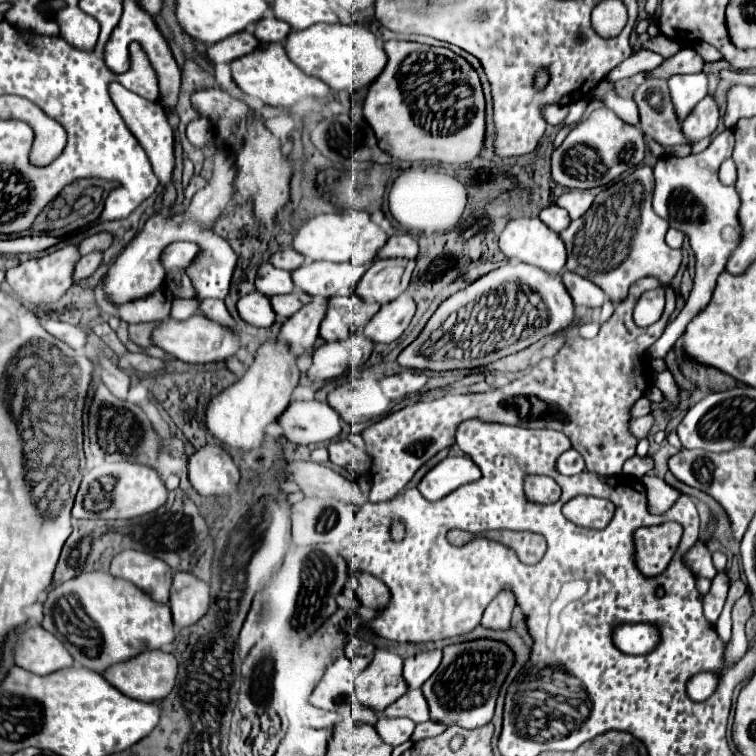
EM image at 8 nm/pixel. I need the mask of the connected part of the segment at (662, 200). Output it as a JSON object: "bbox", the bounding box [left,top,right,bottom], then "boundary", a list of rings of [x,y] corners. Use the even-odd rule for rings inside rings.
{"bbox":[648,130,740,358],"boundary":[[[724,130],[718,134],[710,146],[700,154],[690,154],[686,158],[678,156],[662,156],[654,166],[654,212],[664,218],[670,226],[682,230],[690,238],[690,246],[696,252],[696,274],[694,274],[694,288],[682,312],[670,322],[660,336],[648,350],[650,358],[666,358],[672,350],[676,340],[686,332],[690,320],[710,302],[712,288],[716,286],[718,274],[724,270],[730,252],[738,246],[740,240],[740,224],[738,224],[738,206],[740,198],[734,186],[724,186],[718,180],[720,164],[732,156],[734,150],[734,136],[732,130]]]}

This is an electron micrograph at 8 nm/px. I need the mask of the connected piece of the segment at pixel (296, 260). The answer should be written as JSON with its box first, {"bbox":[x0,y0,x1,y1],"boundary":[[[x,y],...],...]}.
{"bbox":[270,248,306,272],"boundary":[[[288,248],[288,250],[276,252],[276,254],[270,258],[270,264],[274,264],[276,268],[282,268],[282,270],[292,272],[292,270],[296,270],[298,266],[302,266],[304,260],[306,260],[306,258],[304,258],[300,252],[294,252],[292,248]]]}

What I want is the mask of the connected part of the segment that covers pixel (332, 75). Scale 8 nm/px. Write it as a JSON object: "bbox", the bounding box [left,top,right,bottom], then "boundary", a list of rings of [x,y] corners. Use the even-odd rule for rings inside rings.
{"bbox":[284,24,388,92],"boundary":[[[314,24],[310,30],[290,32],[284,48],[298,68],[308,76],[318,76],[336,92],[368,88],[368,84],[380,76],[388,60],[376,36],[366,26],[358,24]]]}

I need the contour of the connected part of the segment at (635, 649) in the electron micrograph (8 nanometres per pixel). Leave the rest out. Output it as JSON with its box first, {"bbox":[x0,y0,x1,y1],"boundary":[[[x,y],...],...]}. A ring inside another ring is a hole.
{"bbox":[614,624,660,654],"boundary":[[[624,624],[614,630],[614,644],[626,654],[648,654],[660,642],[660,630],[652,624]]]}

